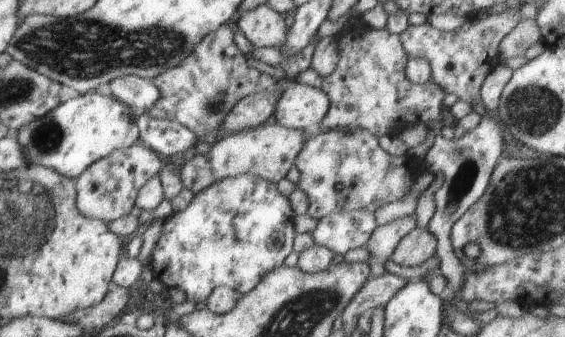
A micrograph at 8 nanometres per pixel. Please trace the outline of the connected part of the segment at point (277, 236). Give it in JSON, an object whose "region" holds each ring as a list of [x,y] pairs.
{"region":[[[242,174],[214,182],[200,193],[194,194],[186,209],[173,212],[164,219],[159,240],[150,257],[155,279],[167,289],[182,289],[186,293],[186,301],[195,304],[206,302],[212,290],[220,286],[228,286],[244,296],[267,273],[284,265],[284,259],[293,251],[292,244],[297,235],[294,217],[289,199],[278,192],[275,184],[261,177]]]}

